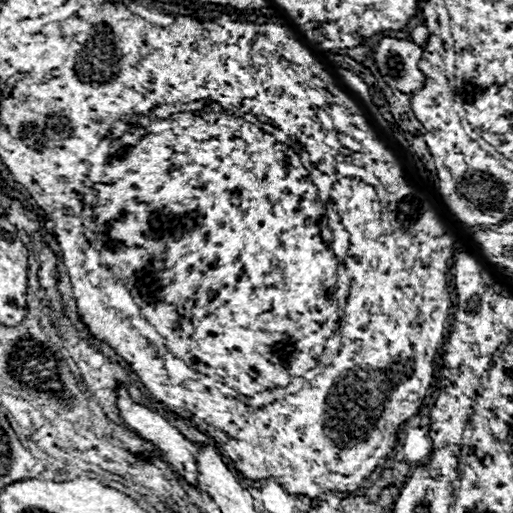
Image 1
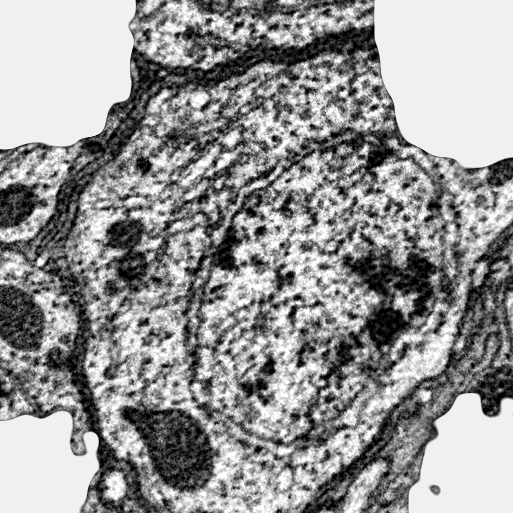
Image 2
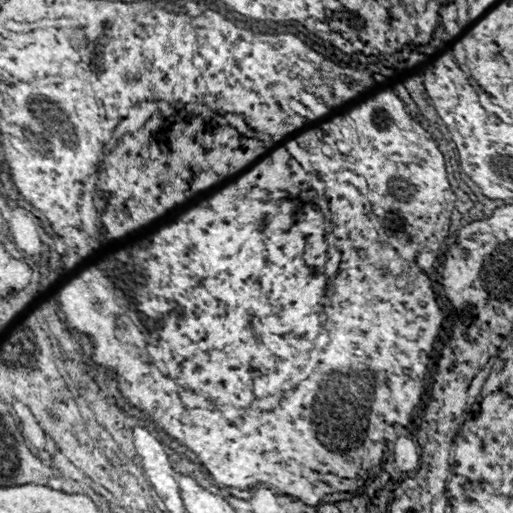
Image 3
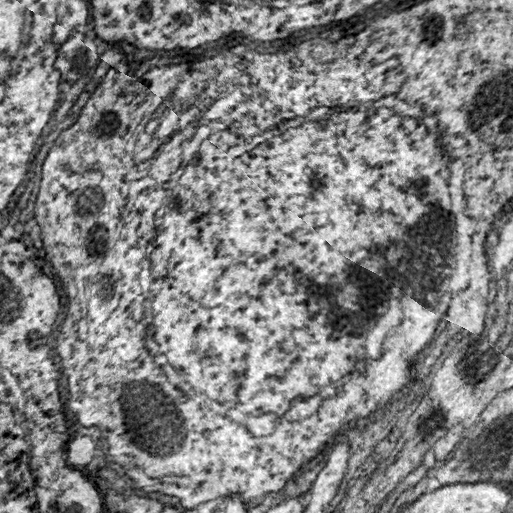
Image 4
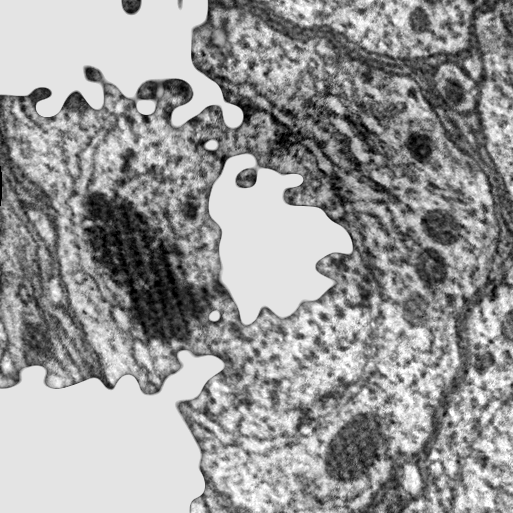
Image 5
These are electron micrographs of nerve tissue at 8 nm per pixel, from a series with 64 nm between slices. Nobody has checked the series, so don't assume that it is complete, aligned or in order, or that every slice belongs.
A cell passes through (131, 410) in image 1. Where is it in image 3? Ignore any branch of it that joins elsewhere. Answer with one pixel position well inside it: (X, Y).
(155, 460)

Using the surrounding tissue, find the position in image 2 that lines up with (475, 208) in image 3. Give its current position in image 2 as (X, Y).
(42, 255)

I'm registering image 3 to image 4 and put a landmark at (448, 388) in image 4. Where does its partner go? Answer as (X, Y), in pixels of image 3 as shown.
(37, 371)

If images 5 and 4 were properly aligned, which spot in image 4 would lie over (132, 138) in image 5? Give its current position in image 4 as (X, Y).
(421, 147)

